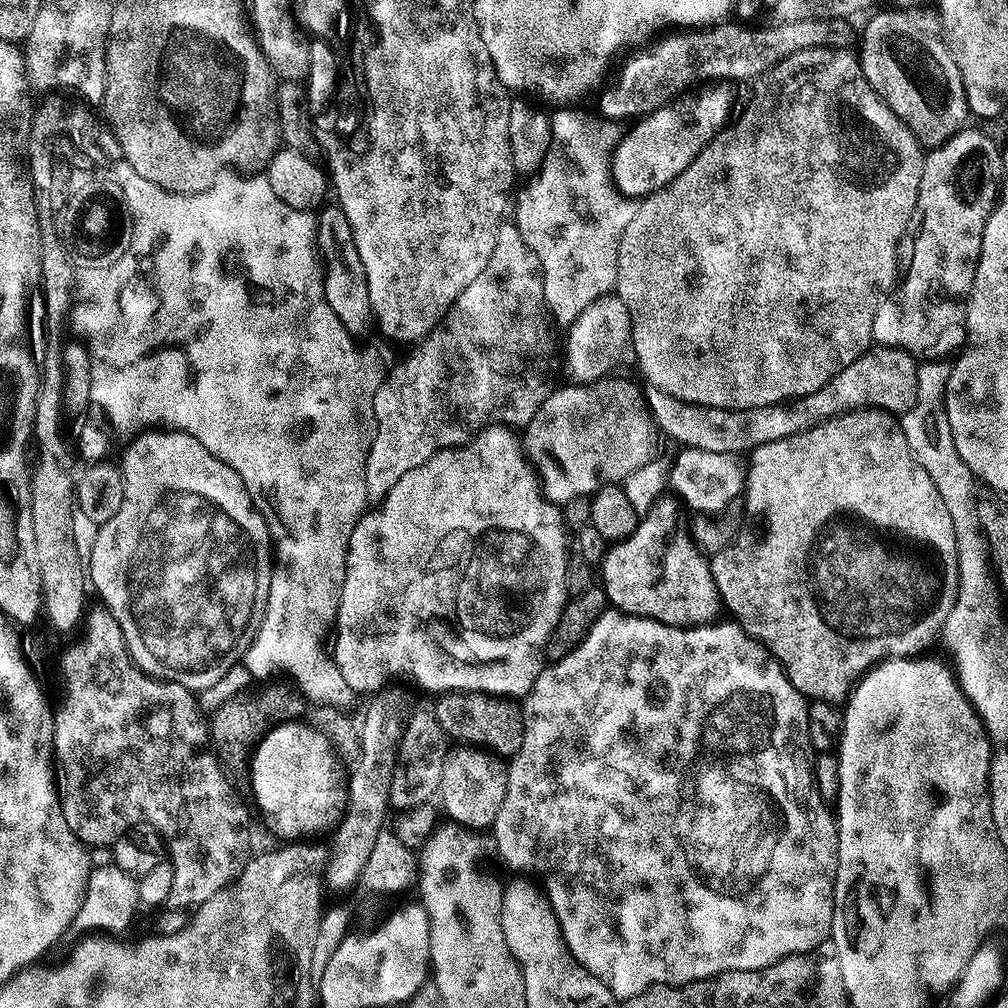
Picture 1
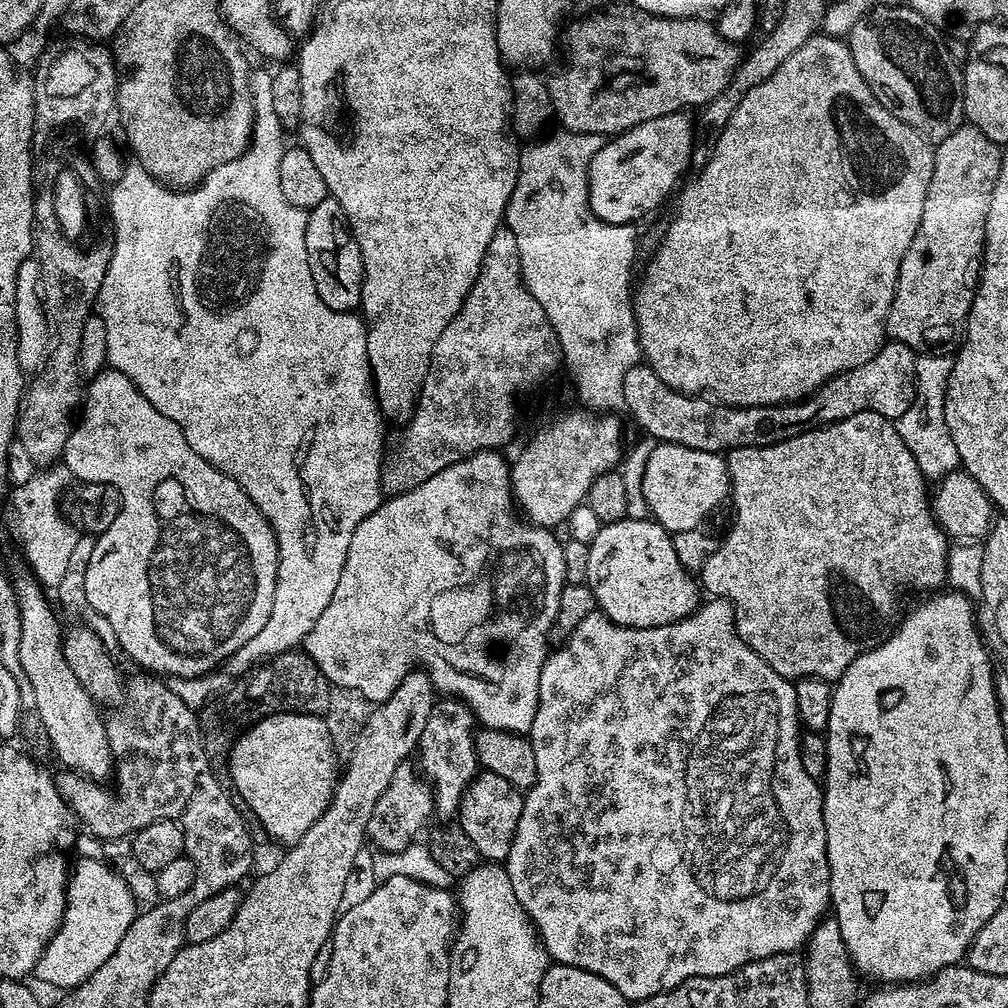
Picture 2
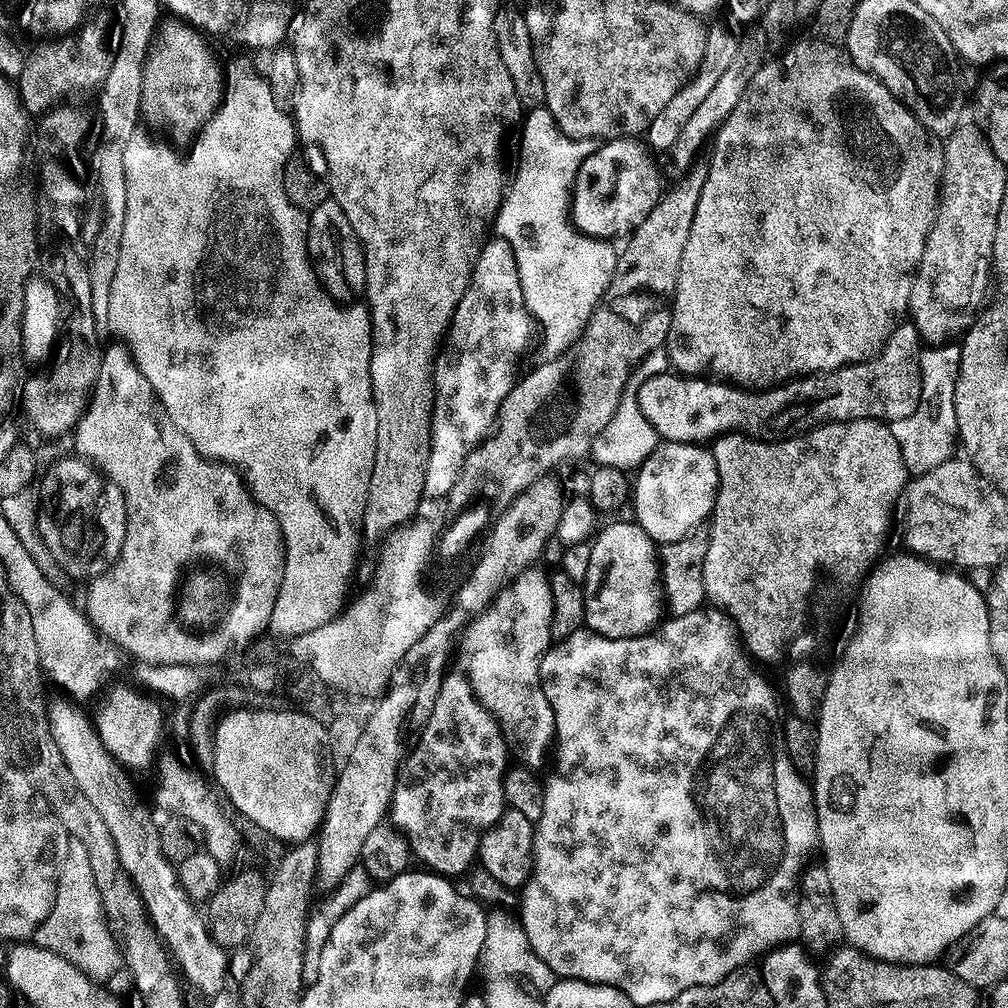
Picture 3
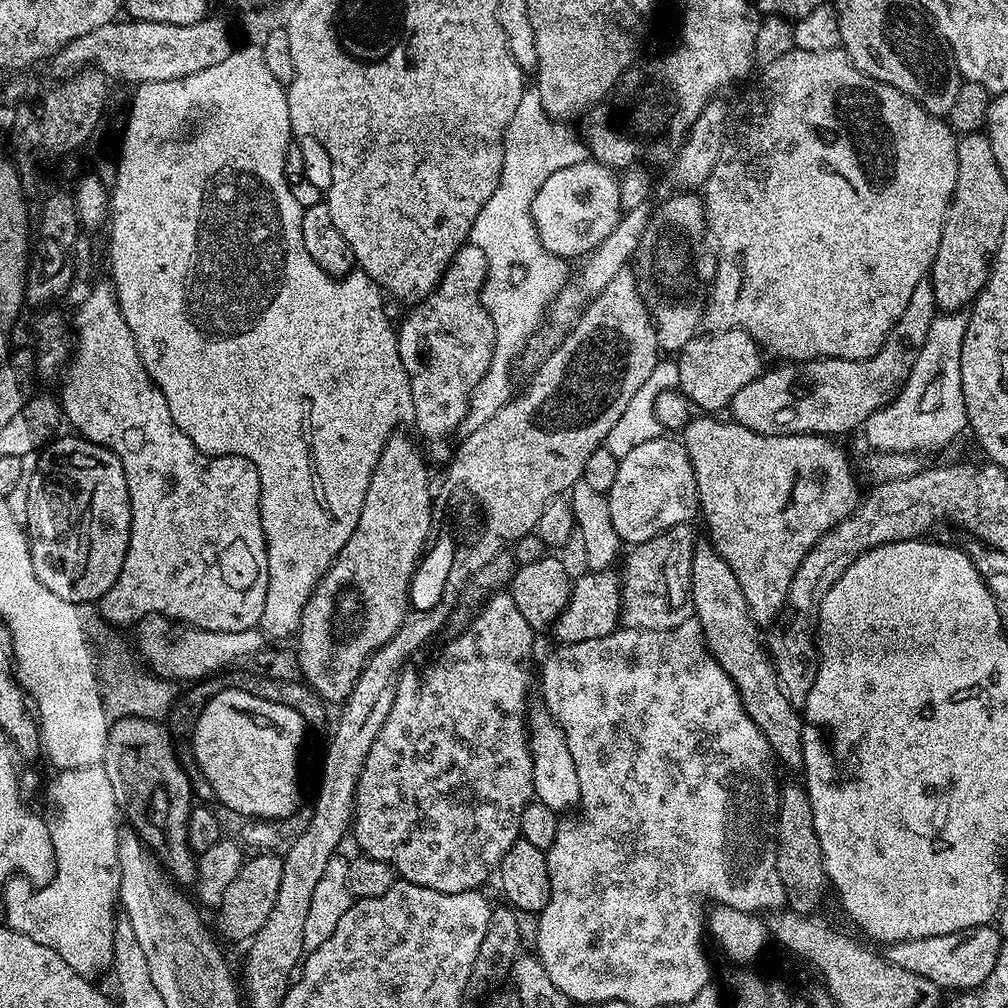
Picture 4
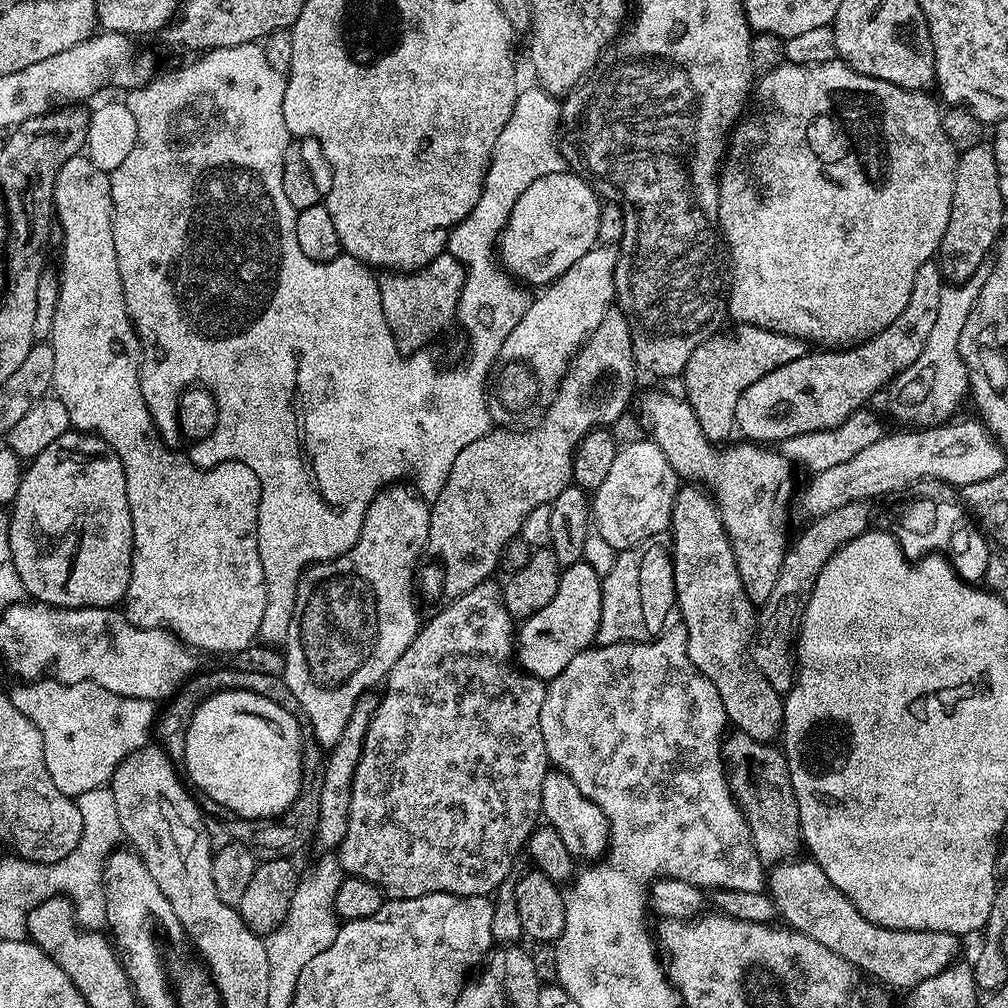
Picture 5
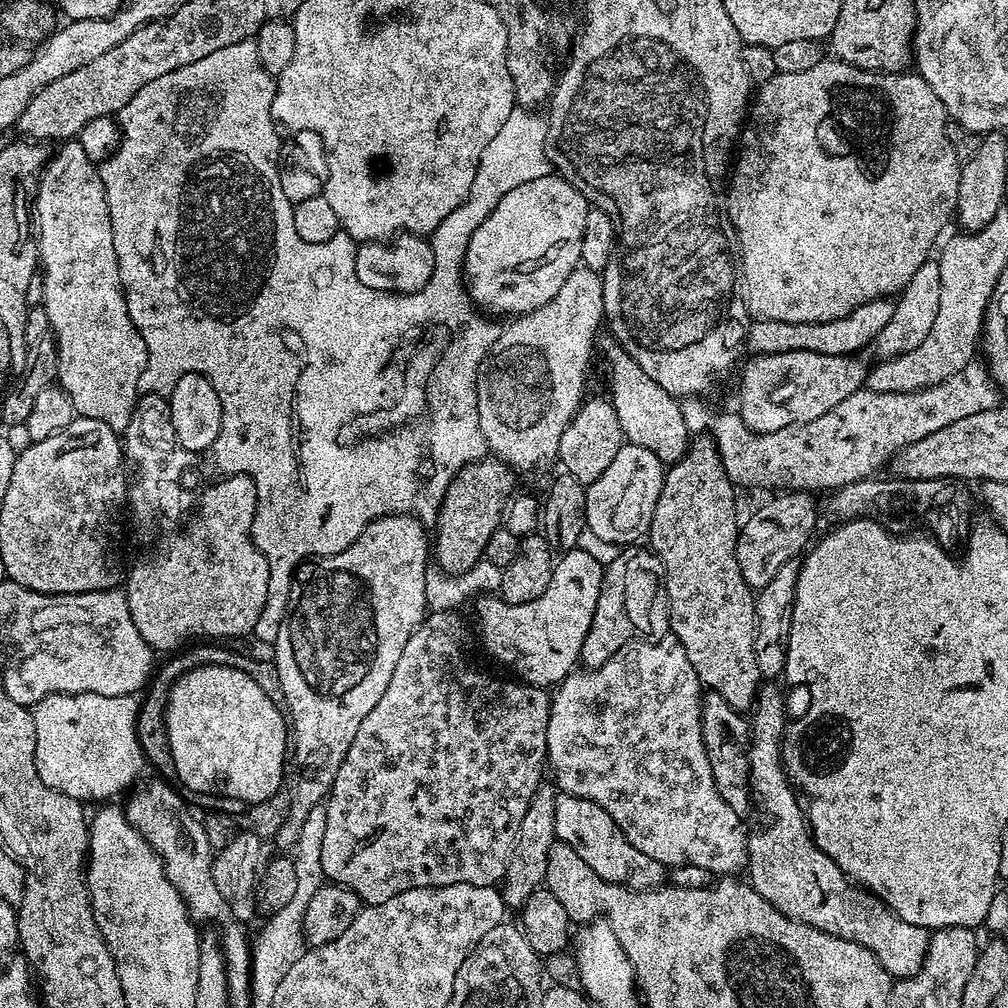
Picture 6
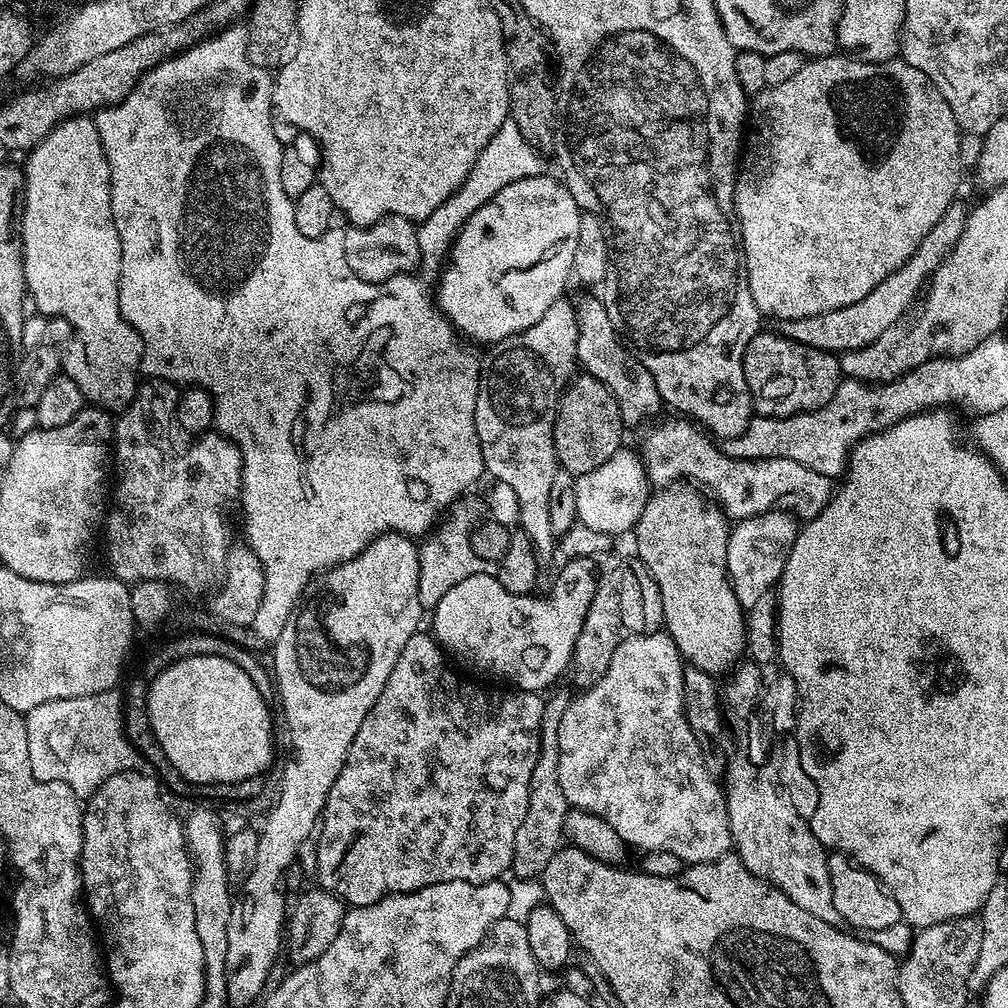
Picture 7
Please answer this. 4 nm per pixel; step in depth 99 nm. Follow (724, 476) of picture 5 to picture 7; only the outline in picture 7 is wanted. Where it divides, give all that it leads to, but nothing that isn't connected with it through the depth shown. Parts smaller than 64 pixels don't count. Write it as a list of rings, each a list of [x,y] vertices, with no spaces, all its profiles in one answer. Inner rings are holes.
[[[584,296],[578,300],[576,358],[579,367],[587,375],[598,378],[598,382],[602,382],[602,386],[606,386],[606,390],[614,394],[614,402],[618,402],[618,410],[622,414],[625,425],[644,423],[647,425],[661,415],[659,412],[660,408],[662,409],[662,401],[658,394],[658,386],[654,386],[654,378],[650,370],[646,370],[646,366],[639,364],[636,357],[626,347],[618,331],[617,321],[613,317],[612,320],[608,317],[608,312],[598,297]]]

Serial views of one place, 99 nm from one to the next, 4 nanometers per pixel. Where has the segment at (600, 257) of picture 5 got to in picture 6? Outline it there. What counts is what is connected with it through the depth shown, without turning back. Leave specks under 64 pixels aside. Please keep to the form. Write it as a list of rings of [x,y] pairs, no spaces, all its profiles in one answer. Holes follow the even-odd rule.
[[[576,267],[546,306],[515,317],[509,323],[512,325],[501,331],[480,365],[476,401],[488,452],[517,474],[532,472],[547,460],[557,459],[562,430],[585,399],[588,363],[604,316],[604,284],[600,277],[599,271]]]

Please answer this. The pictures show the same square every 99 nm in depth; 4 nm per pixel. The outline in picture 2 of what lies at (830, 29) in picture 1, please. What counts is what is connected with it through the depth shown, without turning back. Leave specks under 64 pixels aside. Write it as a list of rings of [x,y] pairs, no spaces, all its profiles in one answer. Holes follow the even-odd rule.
[[[630,2],[592,12],[576,20],[562,32],[564,61],[546,83],[559,127],[587,136],[611,138],[654,118],[681,110],[699,109],[726,90],[742,59],[737,45],[731,44],[708,18],[695,16],[655,16]]]

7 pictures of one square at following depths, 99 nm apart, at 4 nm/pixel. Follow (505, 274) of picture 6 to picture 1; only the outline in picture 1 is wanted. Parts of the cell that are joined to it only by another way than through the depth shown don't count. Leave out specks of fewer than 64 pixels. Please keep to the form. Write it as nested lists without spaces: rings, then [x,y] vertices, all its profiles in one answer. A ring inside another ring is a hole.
[[[728,82],[700,86],[677,96],[650,115],[639,117],[621,138],[620,145],[610,152],[610,180],[615,191],[621,197],[643,198],[682,174],[693,158],[729,123],[733,115],[732,88]]]

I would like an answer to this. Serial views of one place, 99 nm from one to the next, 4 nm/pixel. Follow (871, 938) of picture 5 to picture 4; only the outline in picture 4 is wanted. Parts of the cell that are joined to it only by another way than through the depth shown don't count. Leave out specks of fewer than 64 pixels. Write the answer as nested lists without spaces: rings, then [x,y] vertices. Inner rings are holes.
[[[979,924],[967,932],[898,940],[895,944],[887,945],[886,955],[894,966],[902,966],[902,970],[910,970],[910,974],[922,974],[922,978],[930,978],[930,982],[942,990],[979,990],[986,978],[990,978],[994,962],[998,962],[1001,939],[1001,933],[992,924]]]

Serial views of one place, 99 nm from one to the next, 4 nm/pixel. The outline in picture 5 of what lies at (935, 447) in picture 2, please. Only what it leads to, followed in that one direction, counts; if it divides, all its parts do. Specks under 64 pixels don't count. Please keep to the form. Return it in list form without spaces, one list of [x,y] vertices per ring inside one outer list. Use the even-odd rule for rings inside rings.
[[[960,282],[942,290],[938,318],[930,329],[930,338],[926,338],[926,346],[922,346],[922,354],[918,354],[918,362],[902,370],[902,374],[893,378],[886,389],[888,412],[904,423],[901,425],[945,425],[956,416],[956,407],[969,395],[968,371],[962,362],[960,339],[962,326],[966,326],[966,318],[979,292],[980,284],[976,282]]]

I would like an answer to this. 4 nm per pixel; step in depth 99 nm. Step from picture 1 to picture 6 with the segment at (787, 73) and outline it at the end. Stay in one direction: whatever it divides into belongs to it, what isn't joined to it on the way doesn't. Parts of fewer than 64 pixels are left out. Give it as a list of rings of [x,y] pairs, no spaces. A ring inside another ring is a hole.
[[[839,58],[822,59],[818,62],[818,66],[810,66],[810,70],[801,70],[799,74],[777,72],[776,76],[759,85],[758,92],[760,93],[757,96],[755,93],[754,99],[751,101],[750,111],[747,113],[742,125],[742,131],[738,137],[738,155],[735,157],[734,167],[730,172],[730,183],[726,188],[728,194],[728,218],[732,222],[734,240],[738,245],[738,264],[742,269],[742,291],[746,297],[749,313],[761,320],[777,320],[778,322],[834,322],[834,318],[846,318],[846,314],[850,314],[850,310],[858,310],[858,306],[862,306],[866,302],[895,297],[906,286],[906,282],[910,282],[910,277],[914,275],[914,270],[918,270],[918,266],[922,266],[922,262],[929,260],[931,252],[928,251],[932,247],[934,247],[933,249],[937,247],[936,239],[939,238],[940,231],[947,226],[948,219],[951,221],[956,214],[962,163],[958,160],[957,155],[954,154],[954,148],[946,136],[946,128],[950,117],[942,106],[938,94],[934,94],[934,90],[930,90],[927,82],[915,71],[867,72],[861,68],[855,68],[853,64],[848,64],[845,60]]]

